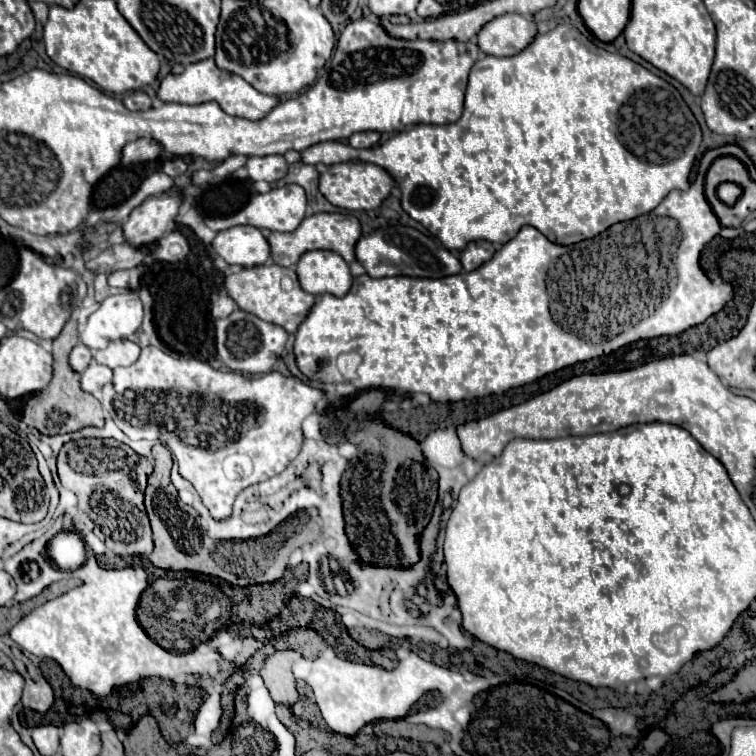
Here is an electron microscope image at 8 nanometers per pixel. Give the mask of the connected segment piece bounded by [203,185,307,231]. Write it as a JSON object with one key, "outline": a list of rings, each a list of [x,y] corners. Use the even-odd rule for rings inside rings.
{"outline":[[[283,185],[283,187],[275,187],[269,193],[257,193],[241,211],[229,215],[229,217],[205,217],[205,225],[213,231],[223,231],[235,225],[253,225],[257,229],[265,229],[265,231],[295,231],[297,225],[303,221],[305,217],[305,207],[307,207],[307,199],[305,199],[305,191],[301,185]]]}

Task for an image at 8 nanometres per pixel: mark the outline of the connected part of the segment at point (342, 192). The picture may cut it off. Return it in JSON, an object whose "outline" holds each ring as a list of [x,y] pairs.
{"outline":[[[357,161],[357,163],[337,163],[337,165],[331,165],[327,167],[325,173],[321,173],[321,179],[319,179],[319,191],[327,197],[329,203],[333,203],[335,207],[341,207],[341,209],[349,209],[349,211],[371,211],[371,209],[377,209],[391,193],[395,181],[391,179],[391,175],[373,165],[373,163],[363,163],[363,161]]]}

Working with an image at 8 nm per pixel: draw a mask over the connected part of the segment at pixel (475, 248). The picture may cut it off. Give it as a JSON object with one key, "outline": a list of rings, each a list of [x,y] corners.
{"outline":[[[471,241],[461,253],[459,253],[459,261],[463,265],[463,271],[473,271],[477,269],[481,263],[489,261],[495,253],[495,247],[489,241]]]}

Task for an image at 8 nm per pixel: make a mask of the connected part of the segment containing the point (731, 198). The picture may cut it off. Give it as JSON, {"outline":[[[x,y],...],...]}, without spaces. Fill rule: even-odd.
{"outline":[[[726,182],[722,183],[717,191],[718,197],[729,206],[733,206],[742,194],[740,186]]]}

